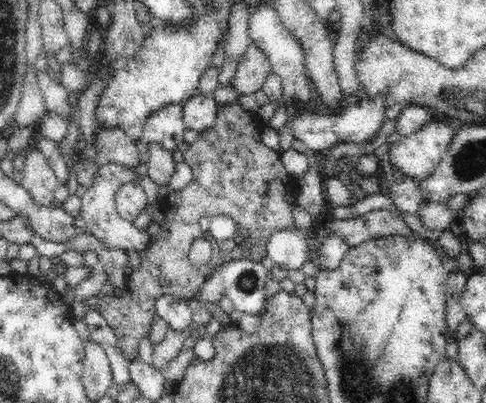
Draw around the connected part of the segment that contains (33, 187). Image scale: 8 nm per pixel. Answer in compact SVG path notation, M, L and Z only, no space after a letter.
M33 154L25 161L22 186L39 205L50 205L54 199L55 188L59 186L58 178L48 164L48 160Z

